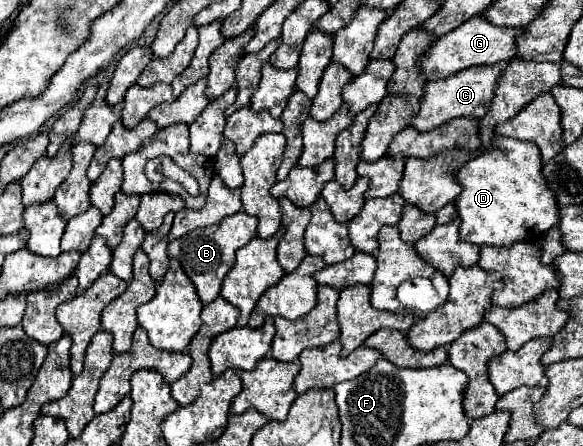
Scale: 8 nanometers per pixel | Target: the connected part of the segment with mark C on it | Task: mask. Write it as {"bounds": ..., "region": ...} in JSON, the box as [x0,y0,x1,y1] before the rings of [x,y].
{"bounds":[411,61,509,131],"region":[[[501,61],[489,67],[473,67],[459,71],[457,75],[451,75],[447,79],[429,81],[425,87],[425,97],[421,99],[421,111],[411,121],[411,127],[419,131],[433,131],[457,117],[483,117],[485,111],[489,111],[489,101],[493,101],[493,89],[497,87],[499,75],[503,75],[507,65],[509,61]]]}

